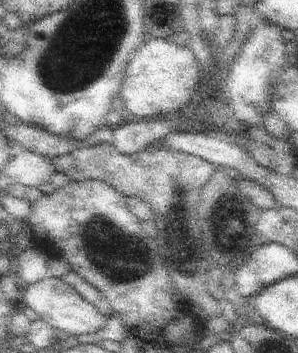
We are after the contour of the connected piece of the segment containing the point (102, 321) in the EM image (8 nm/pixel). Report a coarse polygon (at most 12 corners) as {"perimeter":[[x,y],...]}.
{"perimeter":[[60,277],[25,284],[19,302],[62,332],[106,328],[108,316]]}

